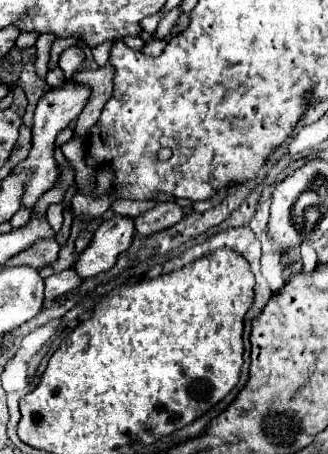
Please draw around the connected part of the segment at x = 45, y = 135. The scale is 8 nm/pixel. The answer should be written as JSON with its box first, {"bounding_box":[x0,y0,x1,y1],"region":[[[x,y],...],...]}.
{"bounding_box":[18,80,90,208],"region":[[[66,80],[64,86],[50,88],[38,100],[38,106],[34,110],[34,126],[32,126],[34,128],[32,150],[30,150],[30,156],[22,164],[18,164],[20,168],[30,168],[32,170],[32,178],[26,184],[26,192],[24,192],[24,198],[22,198],[22,206],[34,208],[36,200],[46,190],[50,190],[56,184],[56,180],[58,180],[58,164],[54,160],[54,140],[60,134],[60,130],[66,128],[70,124],[70,120],[74,120],[82,112],[82,108],[88,102],[88,96],[90,96],[90,88],[86,84],[78,84],[74,80]]]}

